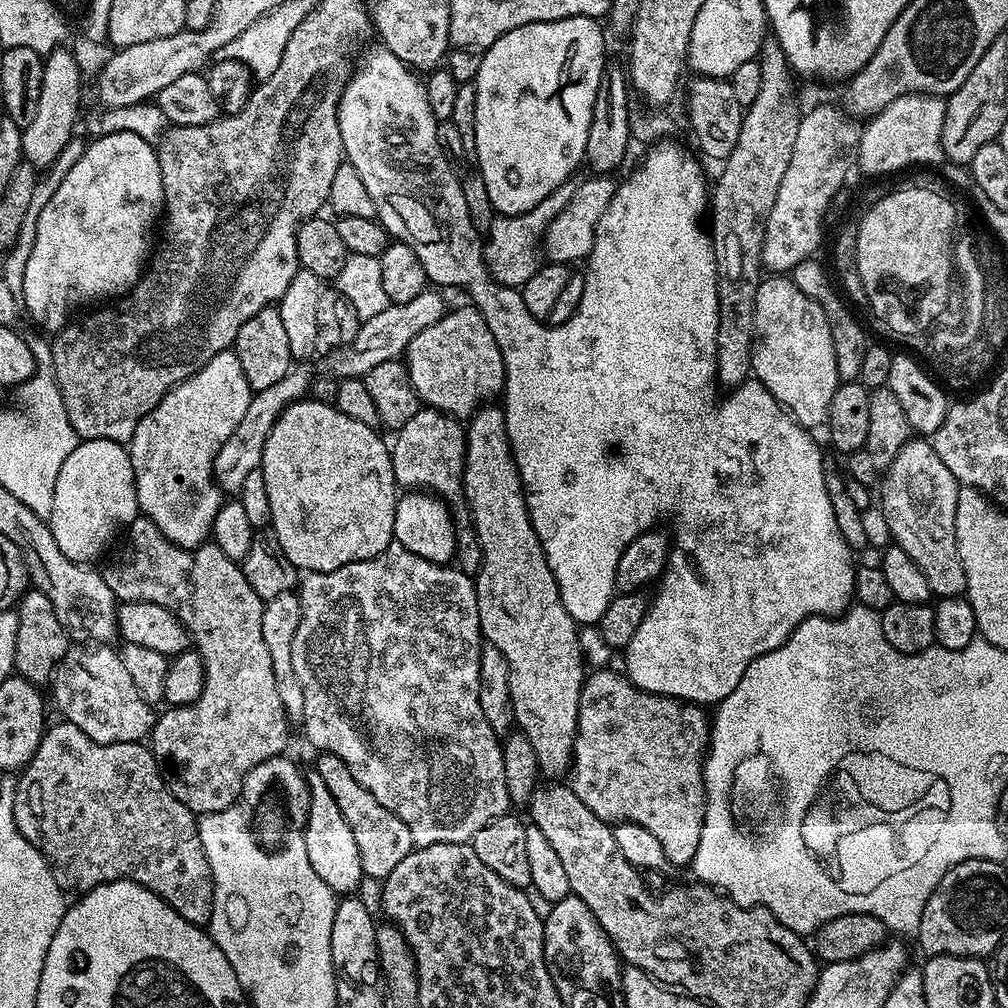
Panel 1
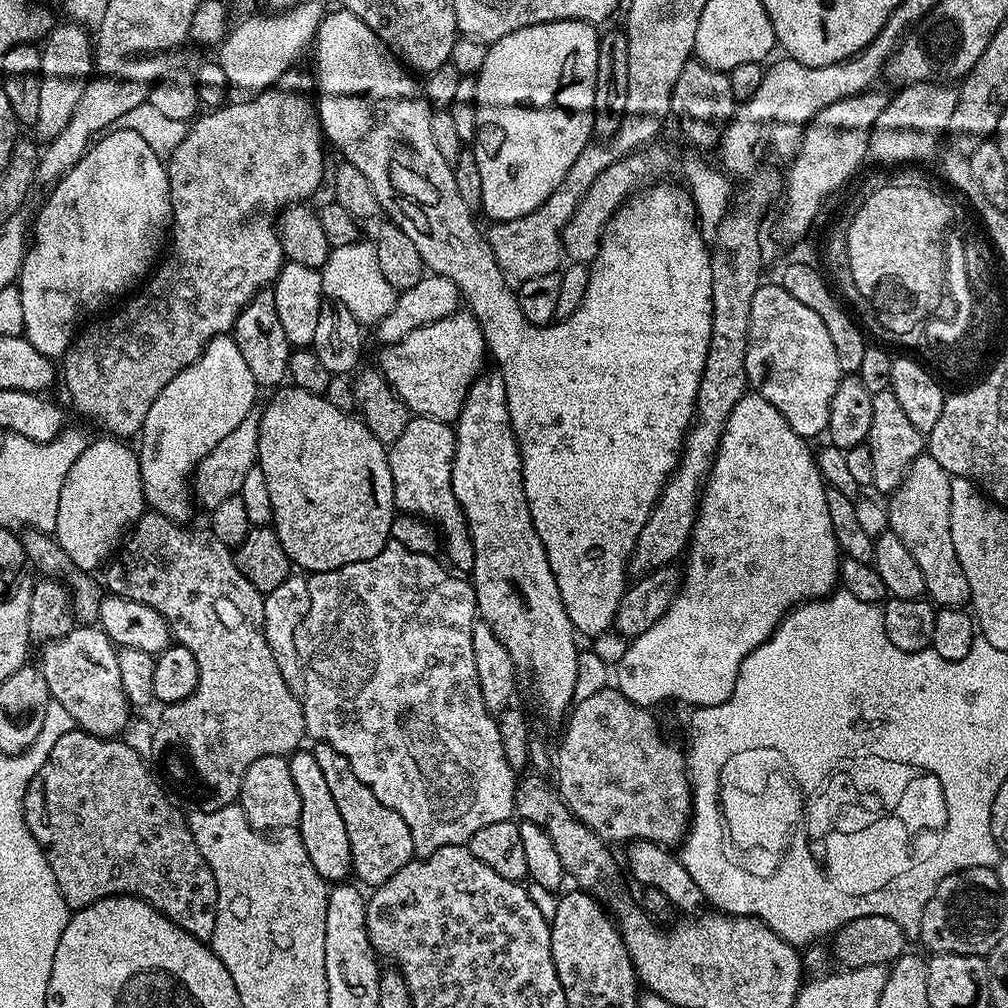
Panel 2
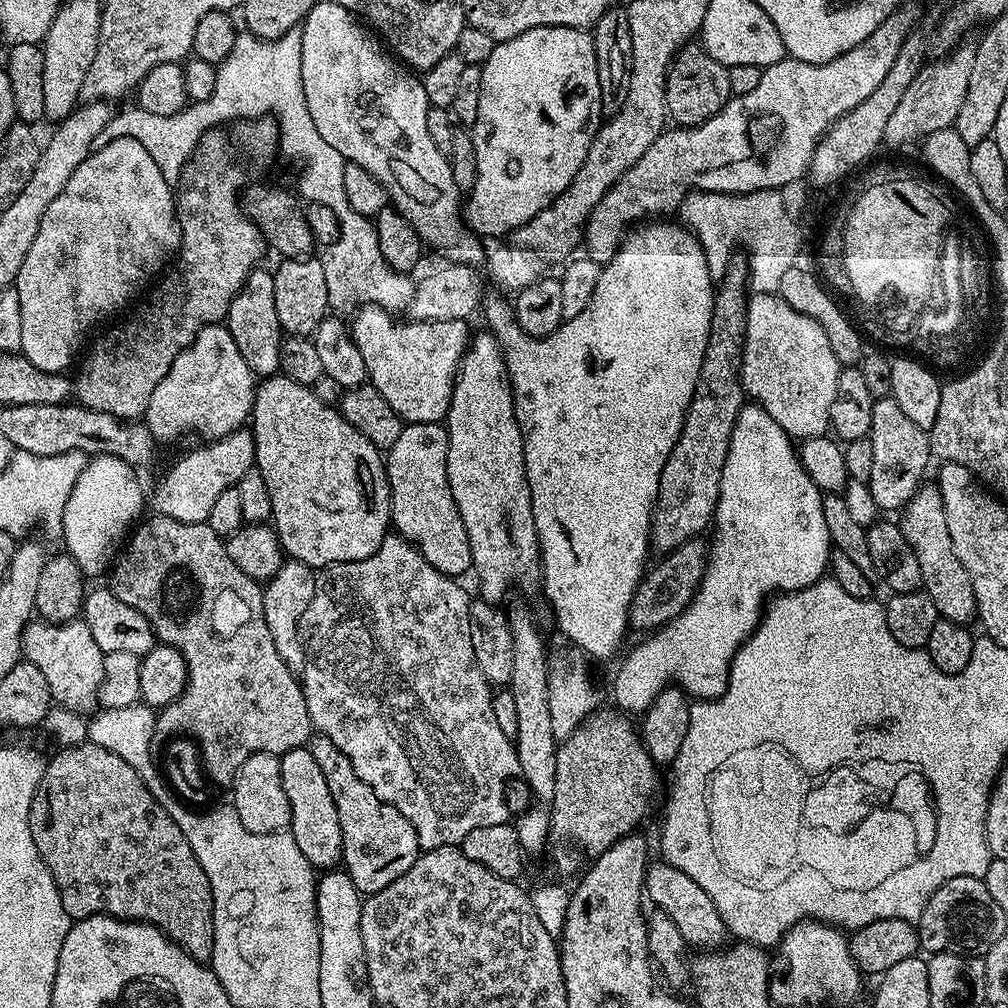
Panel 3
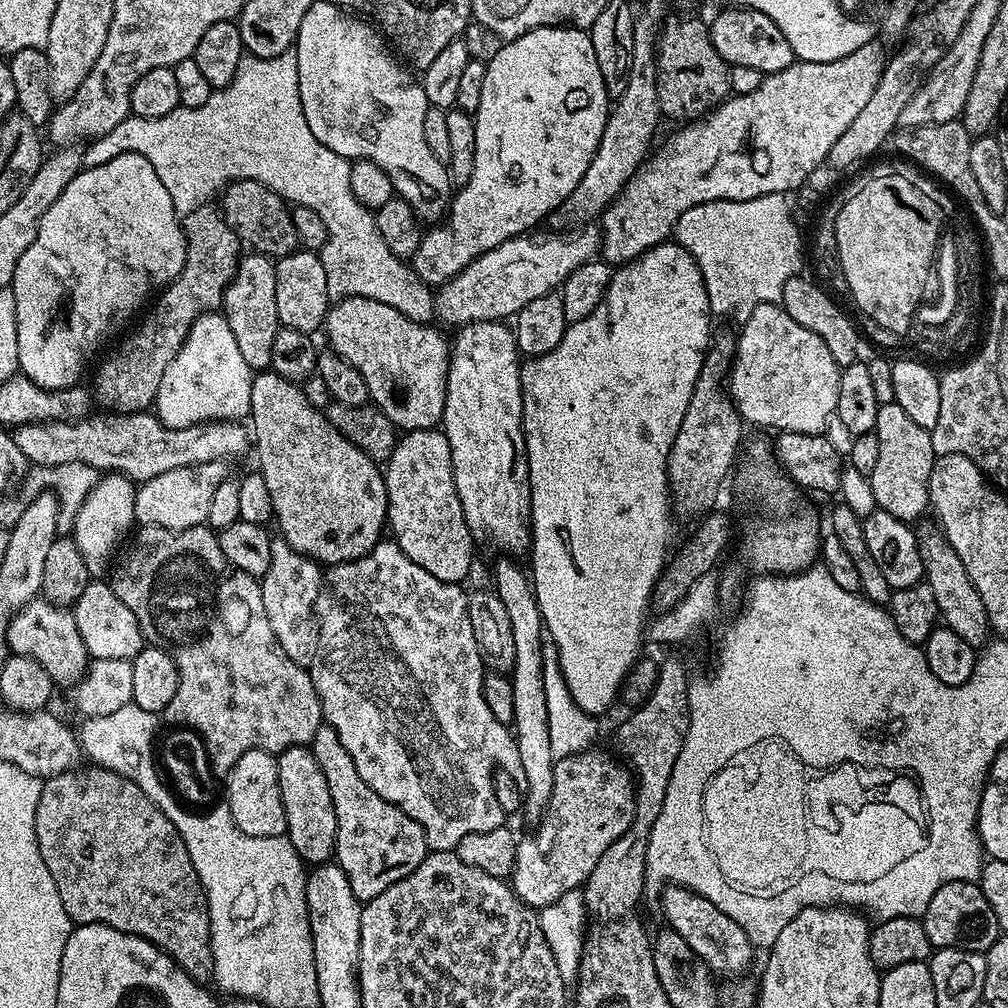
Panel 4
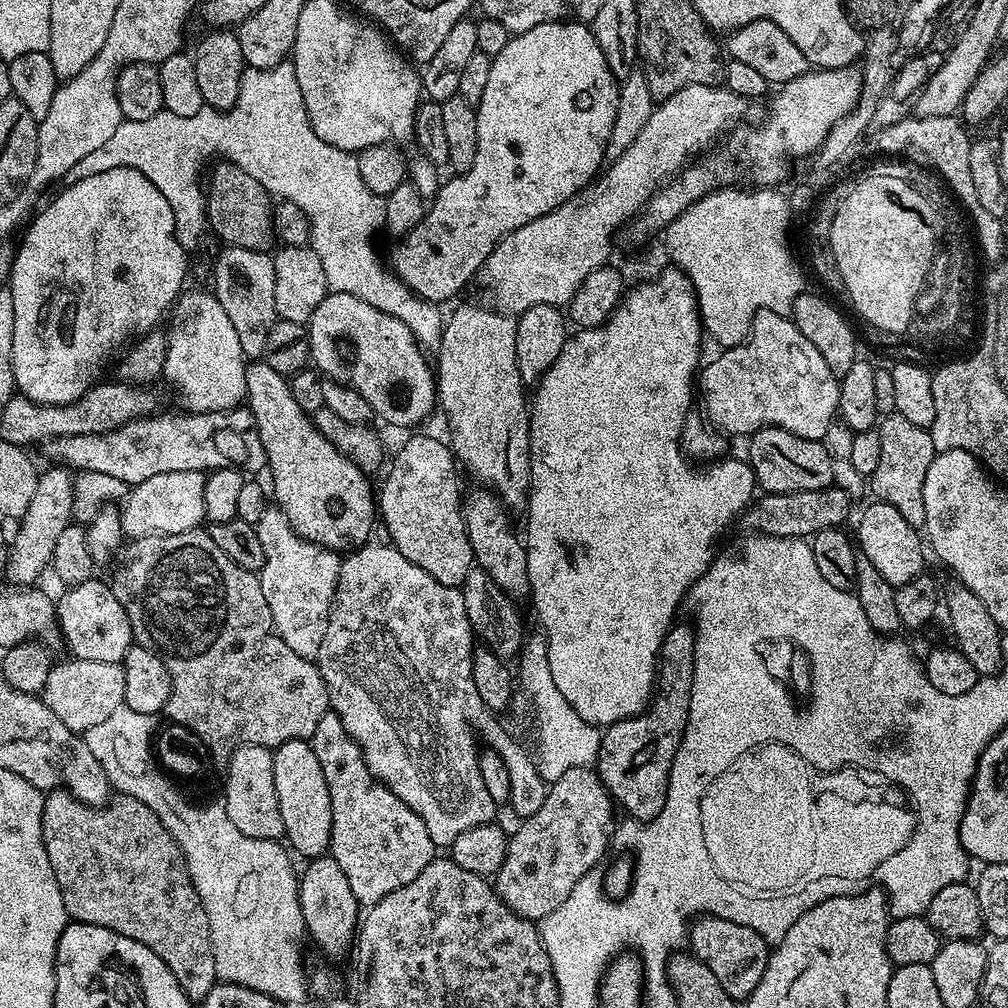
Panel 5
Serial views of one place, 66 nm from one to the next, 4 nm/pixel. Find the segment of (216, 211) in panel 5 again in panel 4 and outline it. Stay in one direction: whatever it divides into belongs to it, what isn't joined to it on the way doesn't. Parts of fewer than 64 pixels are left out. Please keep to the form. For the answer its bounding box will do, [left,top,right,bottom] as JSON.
[218,180,298,258]

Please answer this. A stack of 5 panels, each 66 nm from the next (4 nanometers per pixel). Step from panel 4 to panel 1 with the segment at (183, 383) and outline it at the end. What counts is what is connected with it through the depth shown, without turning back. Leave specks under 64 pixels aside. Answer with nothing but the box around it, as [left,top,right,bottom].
[130,351,253,548]

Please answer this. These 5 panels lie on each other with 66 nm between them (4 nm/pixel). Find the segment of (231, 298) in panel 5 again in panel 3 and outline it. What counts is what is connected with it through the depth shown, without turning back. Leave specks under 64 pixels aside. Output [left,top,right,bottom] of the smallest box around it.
[226,266,282,377]

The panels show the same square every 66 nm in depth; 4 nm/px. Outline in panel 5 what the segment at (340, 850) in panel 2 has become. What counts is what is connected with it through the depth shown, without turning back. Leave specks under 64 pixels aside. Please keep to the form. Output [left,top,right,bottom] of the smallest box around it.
[272,740,332,858]

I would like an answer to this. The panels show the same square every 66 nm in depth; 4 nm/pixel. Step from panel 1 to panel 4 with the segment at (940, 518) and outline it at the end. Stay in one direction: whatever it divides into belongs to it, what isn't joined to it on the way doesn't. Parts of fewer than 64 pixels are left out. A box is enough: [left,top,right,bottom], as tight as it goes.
[916,523,990,646]

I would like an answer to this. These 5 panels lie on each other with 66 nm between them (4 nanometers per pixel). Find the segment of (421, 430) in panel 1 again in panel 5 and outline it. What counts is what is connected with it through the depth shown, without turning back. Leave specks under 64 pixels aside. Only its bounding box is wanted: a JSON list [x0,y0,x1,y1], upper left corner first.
[378,436,474,588]

